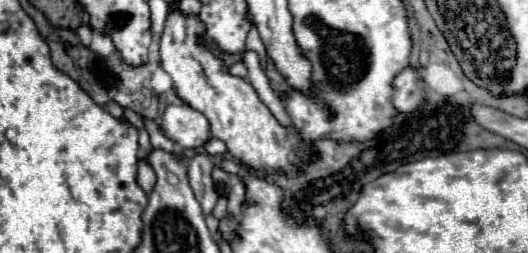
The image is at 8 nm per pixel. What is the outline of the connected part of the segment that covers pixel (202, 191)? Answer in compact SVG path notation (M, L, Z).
M195 153L189 161L189 185L203 207L203 213L211 213L217 203L217 191L213 189L213 163L207 153Z

